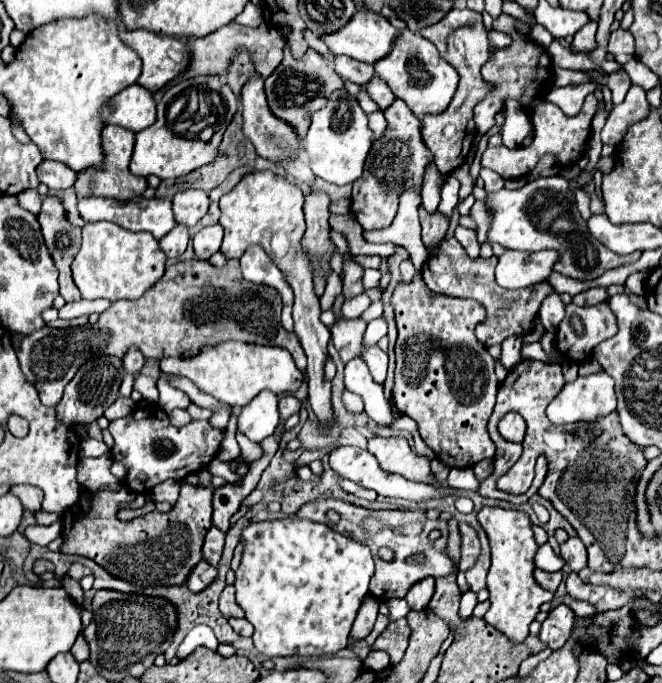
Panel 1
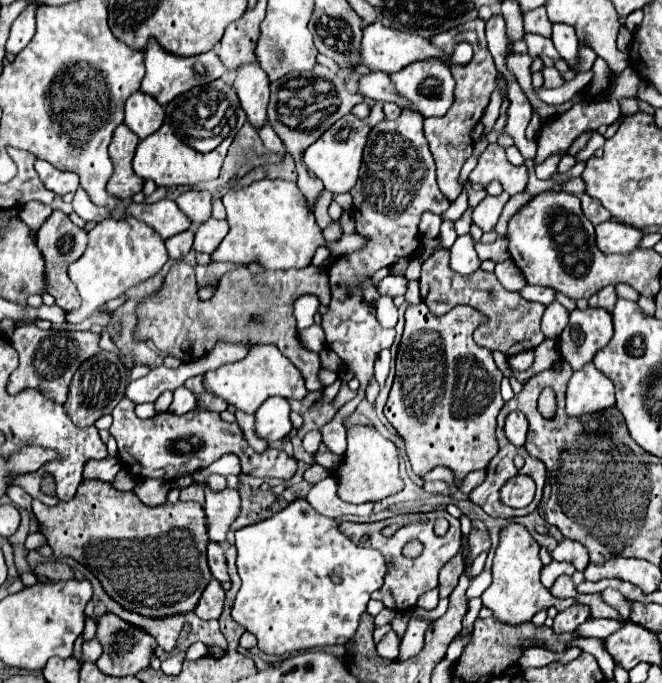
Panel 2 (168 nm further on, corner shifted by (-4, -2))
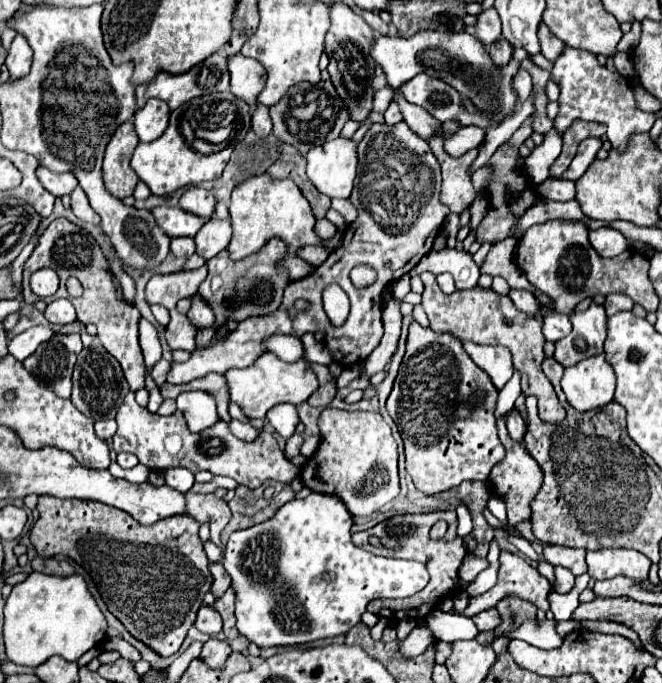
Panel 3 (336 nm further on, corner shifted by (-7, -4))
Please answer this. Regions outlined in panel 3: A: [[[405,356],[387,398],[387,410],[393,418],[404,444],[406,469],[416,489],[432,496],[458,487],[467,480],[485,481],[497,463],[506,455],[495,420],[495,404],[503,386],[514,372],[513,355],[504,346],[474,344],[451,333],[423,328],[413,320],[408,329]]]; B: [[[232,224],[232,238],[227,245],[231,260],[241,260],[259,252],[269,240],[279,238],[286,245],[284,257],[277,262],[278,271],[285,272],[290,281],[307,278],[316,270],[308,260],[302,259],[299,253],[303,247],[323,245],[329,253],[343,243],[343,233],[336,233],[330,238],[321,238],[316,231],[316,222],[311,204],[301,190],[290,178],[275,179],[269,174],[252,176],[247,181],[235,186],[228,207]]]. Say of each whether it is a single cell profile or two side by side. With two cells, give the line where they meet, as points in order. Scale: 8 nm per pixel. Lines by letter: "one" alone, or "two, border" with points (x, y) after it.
A: two, border (463, 341), (462, 344), (466, 353), (489, 375), (493, 384), (499, 390)
B: one

